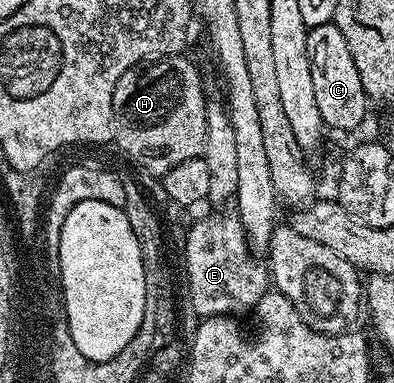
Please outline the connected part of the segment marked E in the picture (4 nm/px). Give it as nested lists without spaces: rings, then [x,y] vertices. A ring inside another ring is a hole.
[[[235,212],[208,214],[189,228],[184,238],[184,274],[188,277],[188,298],[192,301],[192,310],[200,314],[201,319],[241,316],[247,310],[248,313],[255,311],[258,300],[262,300],[262,296],[270,289],[267,265],[248,247],[240,215]]]

